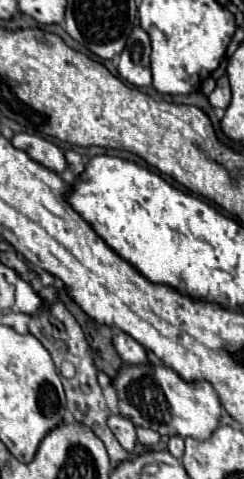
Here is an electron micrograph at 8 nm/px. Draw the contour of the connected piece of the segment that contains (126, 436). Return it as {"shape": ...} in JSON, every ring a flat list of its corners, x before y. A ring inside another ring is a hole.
{"shape":[[113,415,109,417,109,429,113,431,113,435,117,437,117,441,121,443,121,447,127,451,127,453,133,453,135,451,135,441,137,441,137,433,135,433,135,425,121,417,121,415]]}

